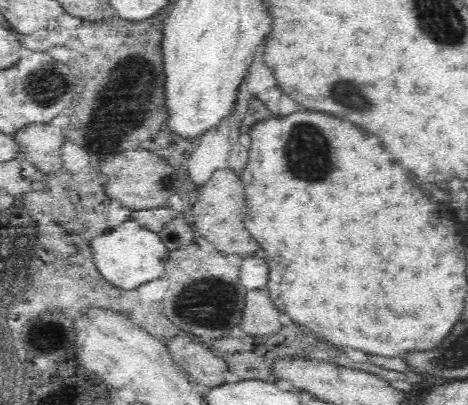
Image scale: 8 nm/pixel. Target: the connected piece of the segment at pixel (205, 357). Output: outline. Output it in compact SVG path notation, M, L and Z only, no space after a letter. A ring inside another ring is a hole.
M185 333L169 337L165 342L176 365L199 384L208 382L205 386L209 389L225 382L223 373L228 371L227 364L211 349L193 343Z

